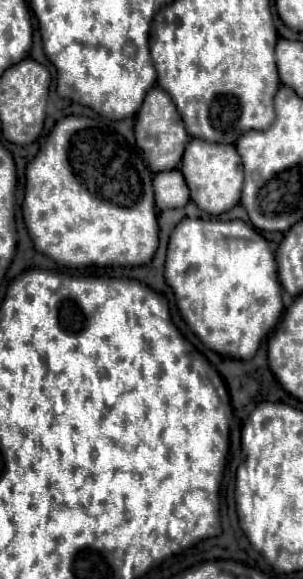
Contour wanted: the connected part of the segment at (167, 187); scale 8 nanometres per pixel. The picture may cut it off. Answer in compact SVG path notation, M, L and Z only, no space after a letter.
M180 170L158 172L154 176L154 196L158 210L186 206L186 202L190 200L190 190L186 186L182 172Z

